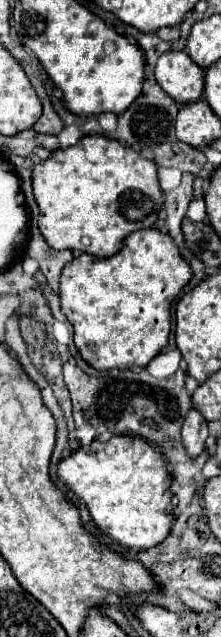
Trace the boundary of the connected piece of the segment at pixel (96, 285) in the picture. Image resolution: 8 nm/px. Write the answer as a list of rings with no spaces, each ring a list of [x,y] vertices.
[[[154,228],[138,230],[126,236],[120,252],[110,258],[80,254],[68,262],[60,274],[60,308],[74,326],[74,344],[84,362],[96,370],[148,366],[148,362],[166,346],[170,336],[170,304],[190,282],[192,270],[182,260],[174,240]]]

